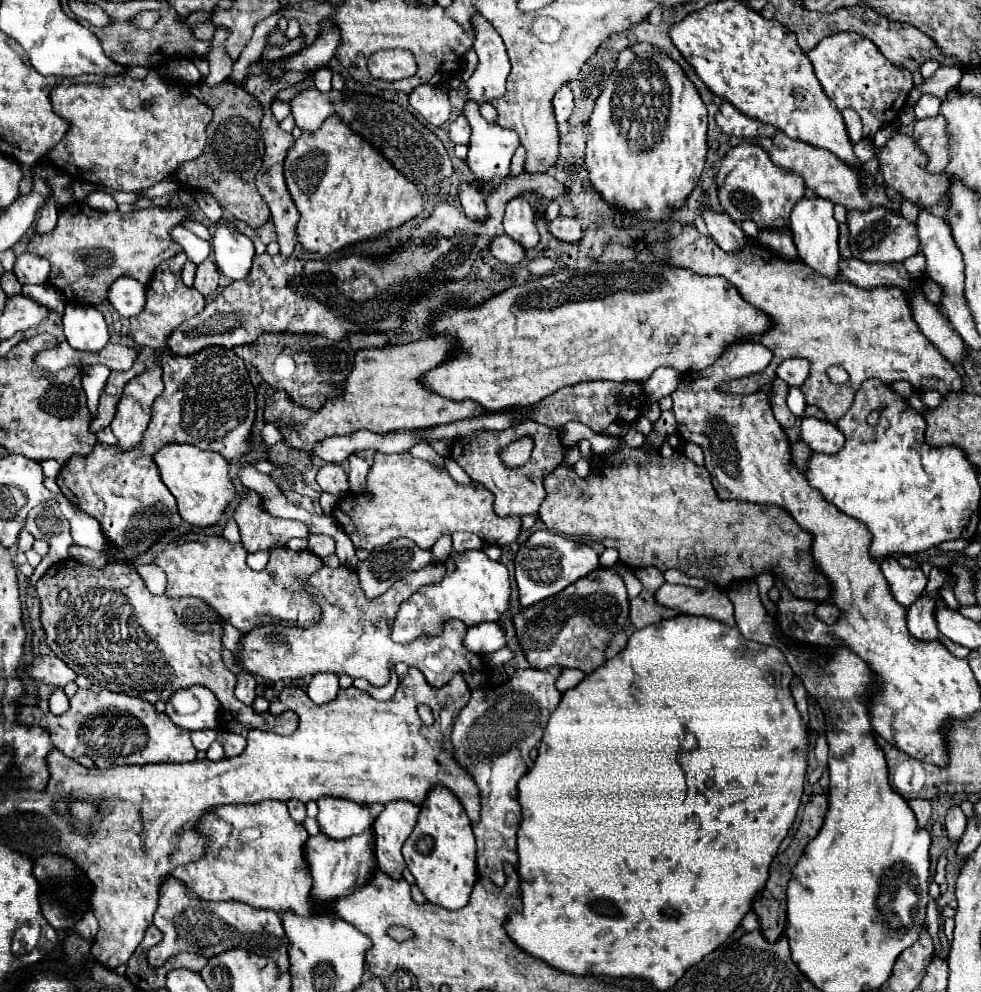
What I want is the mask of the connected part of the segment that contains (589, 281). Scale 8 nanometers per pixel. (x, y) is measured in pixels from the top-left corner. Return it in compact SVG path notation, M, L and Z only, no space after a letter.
M626 260L626 262L610 262L610 264L602 264L602 262L592 262L588 268L584 270L566 270L566 272L558 272L558 274L550 274L550 276L542 276L538 280L532 280L524 286L512 286L508 290L504 290L502 294L492 296L486 306L482 304L480 308L466 308L466 310L452 310L452 314L440 314L440 318L436 318L436 324L432 326L432 334L452 334L454 338L458 338L458 342L462 344L462 350L454 360L444 362L442 366L430 370L428 374L422 376L422 382L426 388L430 388L432 392L450 398L450 400L474 400L478 404L482 404L488 412L496 412L496 410L506 410L510 406L532 406L538 404L544 396L554 394L556 390L564 388L564 386L574 386L578 382L590 382L590 380L612 380L612 382L626 382L626 380L634 380L634 382L646 382L650 378L650 374L658 368L658 366L670 366L676 370L702 370L706 366L710 366L724 350L730 342L738 340L738 338L746 338L752 334L762 334L766 330L770 330L772 320L770 316L766 316L762 310L754 308L752 304L748 304L746 300L742 300L740 292L722 276L702 276L696 274L688 268L680 268L680 266L656 266L654 262L638 262L638 260Z

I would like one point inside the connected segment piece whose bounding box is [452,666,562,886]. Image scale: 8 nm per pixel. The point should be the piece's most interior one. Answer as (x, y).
(493, 735)

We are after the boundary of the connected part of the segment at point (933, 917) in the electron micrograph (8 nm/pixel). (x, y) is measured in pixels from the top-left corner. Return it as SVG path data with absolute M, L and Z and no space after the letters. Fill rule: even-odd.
M936 900L928 902L928 930L934 938L934 948L940 948L940 940L938 940L938 926L940 926L940 916L938 916L938 908L936 908Z

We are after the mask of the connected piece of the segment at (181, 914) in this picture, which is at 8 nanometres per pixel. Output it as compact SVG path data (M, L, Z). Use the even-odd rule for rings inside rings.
M166 878L160 886L154 924L164 934L164 940L148 950L148 964L154 968L162 966L178 952L194 952L214 958L226 950L242 948L274 960L280 972L288 972L288 938L284 934L280 914L274 910L258 910L242 902L208 902L190 894L176 878Z

